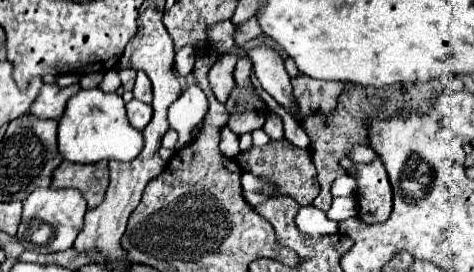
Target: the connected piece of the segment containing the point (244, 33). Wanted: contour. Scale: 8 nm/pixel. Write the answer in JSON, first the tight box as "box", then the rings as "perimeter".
{"box":[234,18,261,47],"perimeter":[[[251,18],[247,22],[235,26],[234,32],[234,42],[235,45],[240,47],[244,45],[246,42],[250,41],[253,38],[256,38],[260,35],[261,30],[260,26],[258,26],[258,22],[256,22],[256,18]]]}

